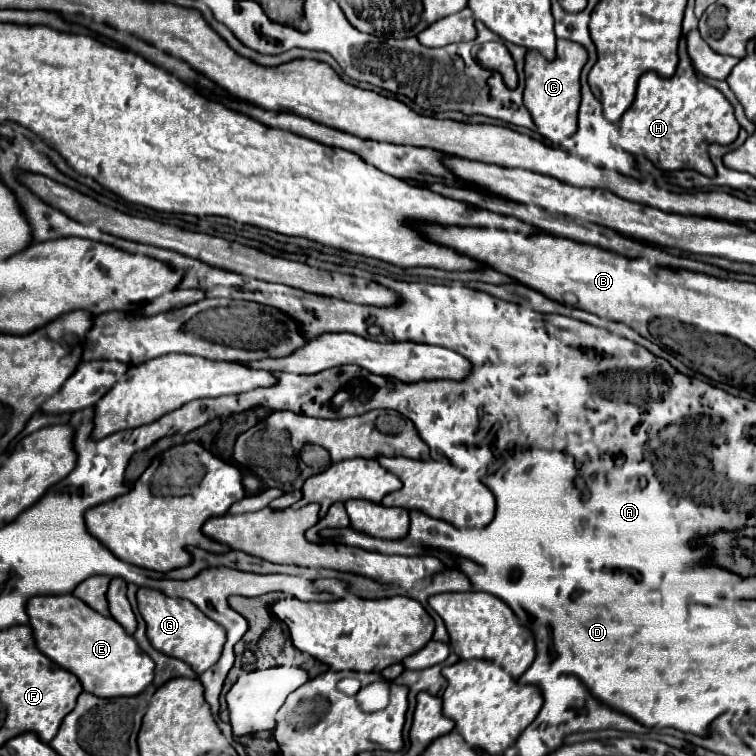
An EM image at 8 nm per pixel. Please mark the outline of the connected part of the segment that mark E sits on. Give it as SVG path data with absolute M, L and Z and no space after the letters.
M36 595L26 603L38 649L64 669L70 669L86 693L96 697L132 697L154 679L154 661L136 645L112 617L104 617L70 595Z

